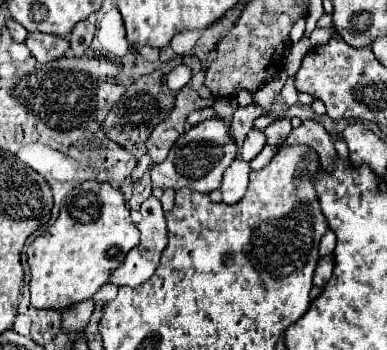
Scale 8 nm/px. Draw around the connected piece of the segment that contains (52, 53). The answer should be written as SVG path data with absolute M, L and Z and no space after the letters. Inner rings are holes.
M36 31L36 33L28 35L26 47L30 49L32 57L36 57L40 63L48 63L48 61L64 57L70 43L68 43L68 39L64 39L60 35L46 35L46 33Z

